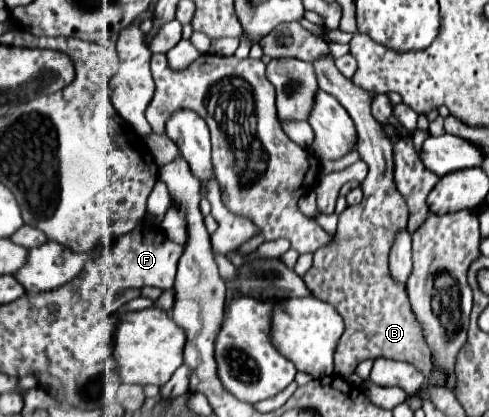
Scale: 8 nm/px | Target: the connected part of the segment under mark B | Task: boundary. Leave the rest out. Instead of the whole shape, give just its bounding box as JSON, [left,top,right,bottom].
[304,53,444,387]

